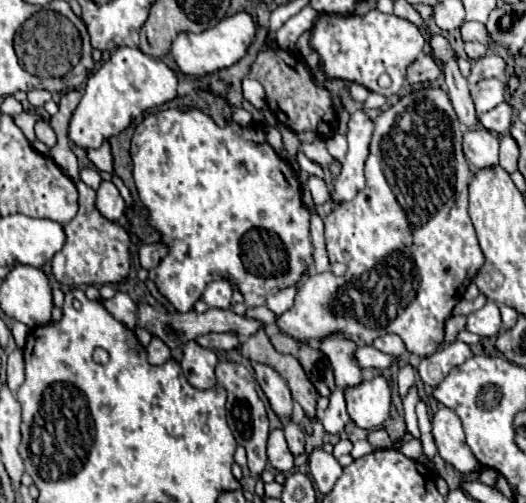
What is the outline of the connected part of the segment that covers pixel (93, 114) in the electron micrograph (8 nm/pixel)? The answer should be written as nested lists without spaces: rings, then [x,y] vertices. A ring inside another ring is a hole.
[[[120,47],[88,79],[84,95],[70,119],[68,135],[82,149],[98,149],[112,135],[120,135],[148,107],[158,107],[176,97],[176,73],[162,61],[144,55],[138,47]]]

